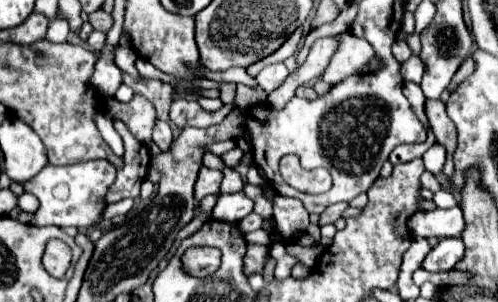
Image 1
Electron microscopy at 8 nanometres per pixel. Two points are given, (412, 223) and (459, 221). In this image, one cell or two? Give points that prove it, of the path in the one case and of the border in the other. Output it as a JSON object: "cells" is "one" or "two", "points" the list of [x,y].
{"cells":"one","points":[[435,223]]}

